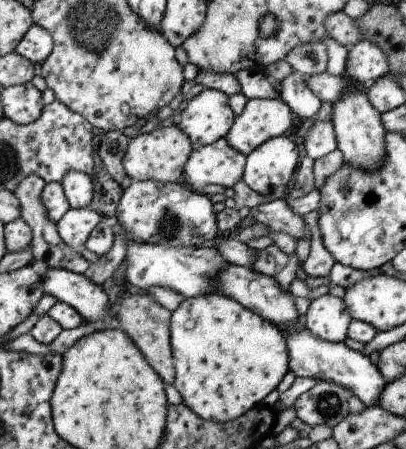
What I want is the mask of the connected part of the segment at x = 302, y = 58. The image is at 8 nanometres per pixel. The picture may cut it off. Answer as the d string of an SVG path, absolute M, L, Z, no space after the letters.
M315 41L314 43L293 47L283 59L289 66L292 66L293 72L306 76L325 71L328 58L325 45L321 41Z

